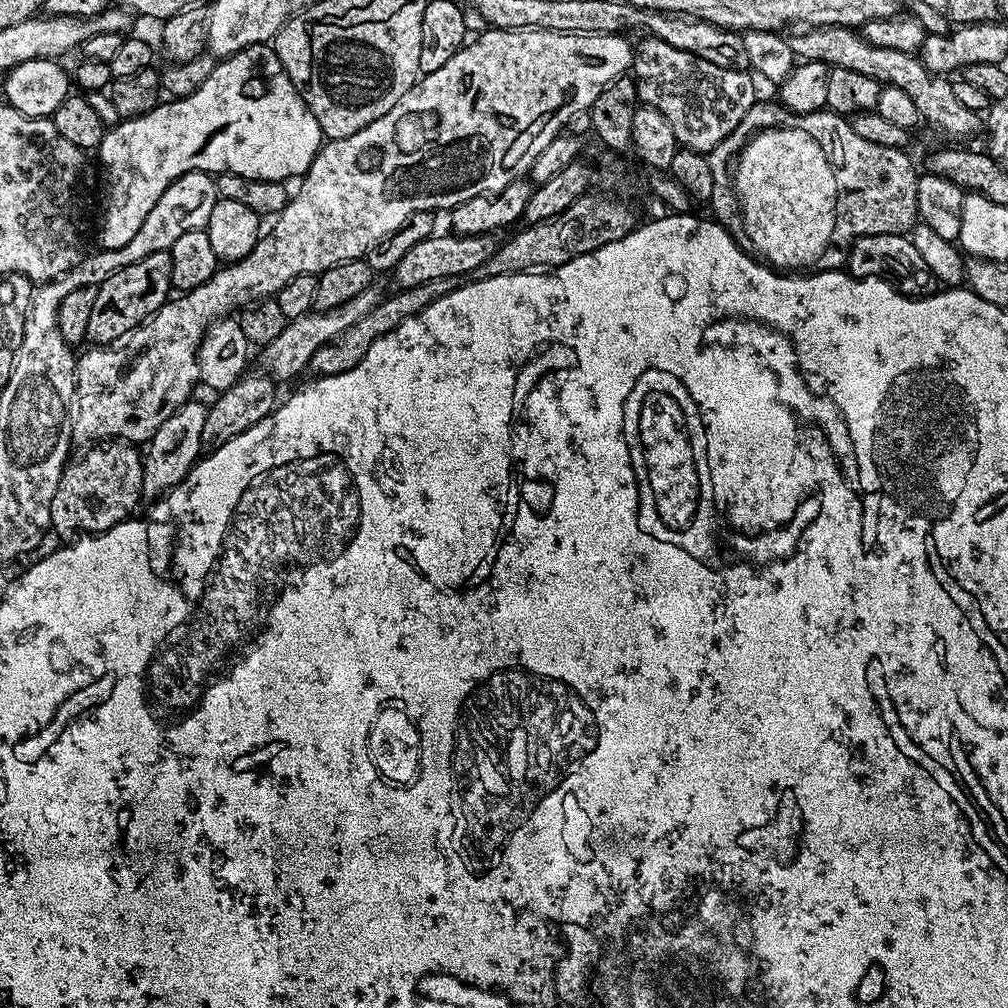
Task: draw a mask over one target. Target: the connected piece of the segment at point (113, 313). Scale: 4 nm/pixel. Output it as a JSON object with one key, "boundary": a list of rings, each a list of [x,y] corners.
{"boundary":[[[168,251],[150,254],[130,266],[122,266],[96,288],[94,310],[90,310],[88,340],[96,346],[111,346],[118,338],[122,338],[122,334],[149,320],[166,303],[172,291]]]}

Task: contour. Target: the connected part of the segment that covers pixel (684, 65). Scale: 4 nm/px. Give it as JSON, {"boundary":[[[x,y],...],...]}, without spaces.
{"boundary":[[[649,35],[645,39],[635,45],[630,69],[636,81],[637,101],[645,108],[666,114],[666,122],[670,122],[674,130],[677,145],[711,153],[711,148],[718,147],[739,124],[745,123],[758,102],[753,73],[716,66],[694,53],[670,46],[656,36]]]}

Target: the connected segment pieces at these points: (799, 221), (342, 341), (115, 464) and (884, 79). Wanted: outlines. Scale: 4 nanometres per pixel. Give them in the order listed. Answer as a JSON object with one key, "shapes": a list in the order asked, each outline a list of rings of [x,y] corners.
{"shapes":[[[[773,130],[768,132],[768,136],[758,132],[751,138],[753,140],[741,150],[736,160],[736,173],[732,176],[736,183],[736,200],[740,203],[744,228],[753,246],[761,252],[759,255],[773,269],[803,270],[808,260],[812,260],[824,248],[824,241],[828,240],[832,226],[832,178],[828,173],[828,165],[820,155],[820,149],[800,132]]],[[[462,276],[434,278],[422,282],[418,286],[400,288],[393,296],[385,295],[380,303],[376,304],[374,310],[370,314],[366,314],[366,318],[360,318],[354,326],[342,330],[342,334],[338,334],[338,338],[326,342],[326,346],[322,346],[322,350],[317,350],[314,358],[310,358],[307,371],[312,372],[313,377],[317,377],[333,376],[334,374],[342,374],[346,370],[354,370],[354,366],[358,366],[358,362],[362,362],[366,358],[366,350],[370,350],[370,346],[374,346],[374,342],[378,338],[390,334],[390,330],[402,326],[402,322],[406,322],[406,318],[426,310],[426,306],[430,306],[438,298],[458,290],[465,282],[465,277]]],[[[106,440],[85,447],[80,457],[69,459],[64,465],[64,473],[58,482],[58,490],[54,490],[54,498],[50,501],[50,528],[61,536],[61,541],[71,542],[85,534],[105,532],[129,519],[132,512],[142,504],[142,474],[144,458],[137,445],[118,440]]],[[[826,26],[825,28],[808,28],[801,36],[792,36],[792,53],[801,61],[817,60],[832,68],[855,70],[858,74],[866,74],[874,78],[882,86],[898,86],[918,106],[921,121],[932,128],[937,128],[952,142],[968,142],[971,136],[981,135],[982,116],[974,110],[966,110],[958,98],[954,98],[952,80],[947,75],[926,70],[919,55],[902,50],[886,50],[883,46],[870,46],[866,38],[860,36],[854,28],[842,26]]]]}

